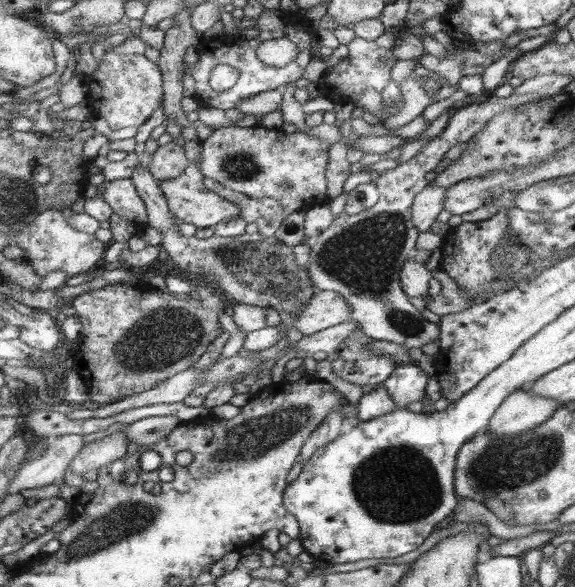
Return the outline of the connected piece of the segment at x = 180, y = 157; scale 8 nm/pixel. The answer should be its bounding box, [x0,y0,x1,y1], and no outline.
[148,141,189,182]

